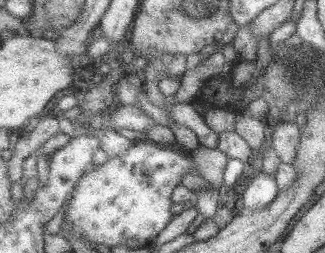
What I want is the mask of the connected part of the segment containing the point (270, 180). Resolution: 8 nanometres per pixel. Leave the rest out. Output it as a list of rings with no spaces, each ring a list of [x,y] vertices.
[[[264,169],[250,182],[244,193],[243,203],[249,210],[267,210],[280,197],[280,184],[277,176]]]

